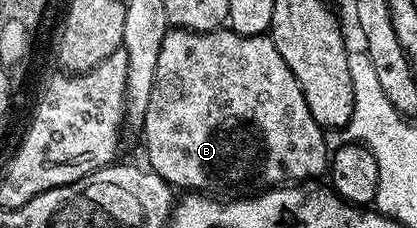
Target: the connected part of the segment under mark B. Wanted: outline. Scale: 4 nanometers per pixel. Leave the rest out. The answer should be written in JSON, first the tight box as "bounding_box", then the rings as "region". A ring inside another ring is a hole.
{"bounding_box":[142,27,330,199],"region":[[[230,27],[212,29],[208,33],[195,33],[189,29],[169,28],[166,39],[162,39],[162,51],[158,51],[158,71],[154,91],[150,91],[150,107],[146,107],[146,119],[142,130],[144,149],[148,152],[147,164],[151,172],[157,173],[163,181],[180,191],[195,191],[205,195],[219,195],[224,199],[236,199],[241,195],[255,195],[265,189],[274,189],[277,185],[299,183],[319,178],[320,172],[330,165],[330,144],[325,130],[310,115],[310,107],[306,107],[306,99],[302,99],[302,87],[298,87],[298,79],[294,79],[294,71],[286,67],[286,59],[278,55],[278,47],[274,47],[271,36],[251,37],[235,33]]]}

